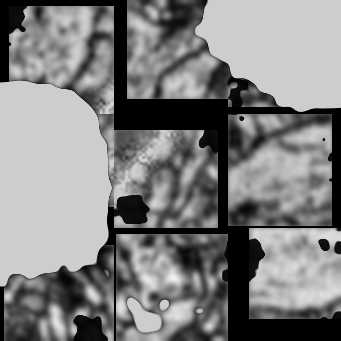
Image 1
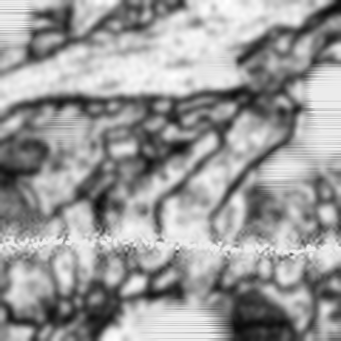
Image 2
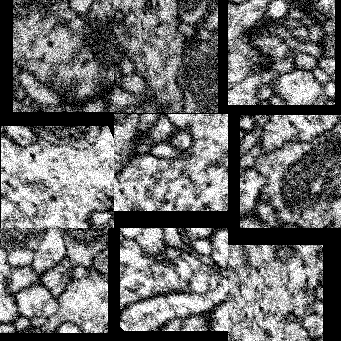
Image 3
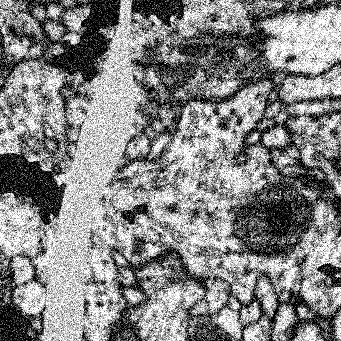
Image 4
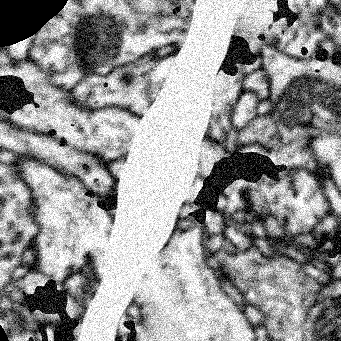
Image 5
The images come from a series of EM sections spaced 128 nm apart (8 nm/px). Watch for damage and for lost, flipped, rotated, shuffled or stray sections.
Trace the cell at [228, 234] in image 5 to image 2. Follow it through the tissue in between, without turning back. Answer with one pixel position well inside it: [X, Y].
[128, 213]

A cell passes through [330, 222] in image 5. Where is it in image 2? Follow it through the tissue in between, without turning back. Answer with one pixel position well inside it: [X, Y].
[138, 284]

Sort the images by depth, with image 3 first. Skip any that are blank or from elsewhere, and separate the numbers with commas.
3, 4, 1, 2, 5

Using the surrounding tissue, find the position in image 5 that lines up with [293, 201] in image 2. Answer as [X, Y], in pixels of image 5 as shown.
[157, 72]

